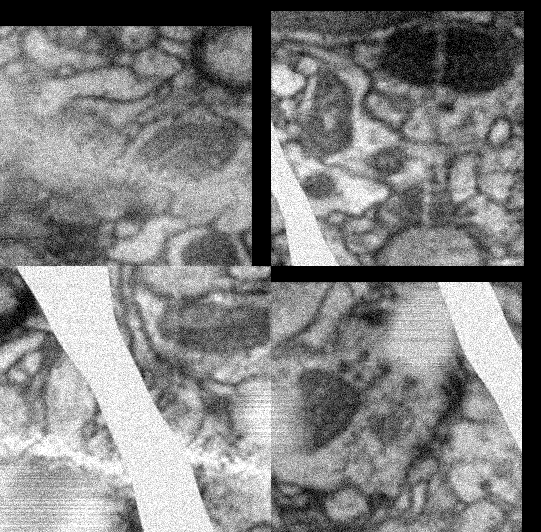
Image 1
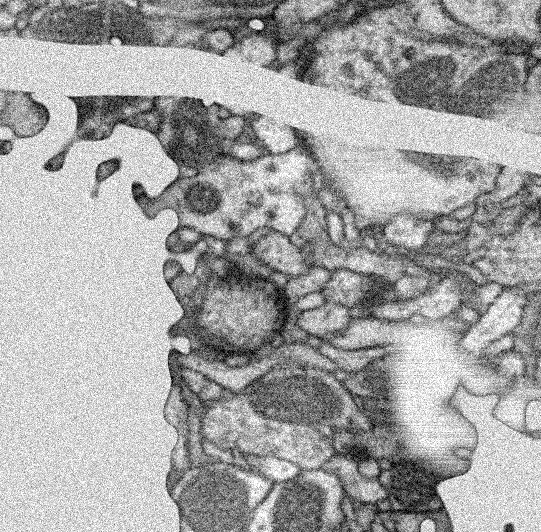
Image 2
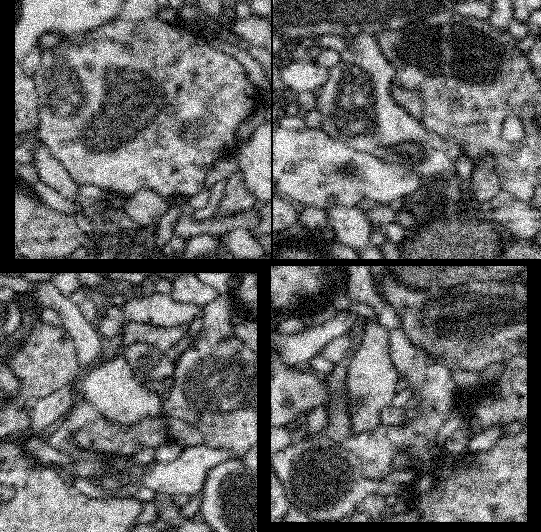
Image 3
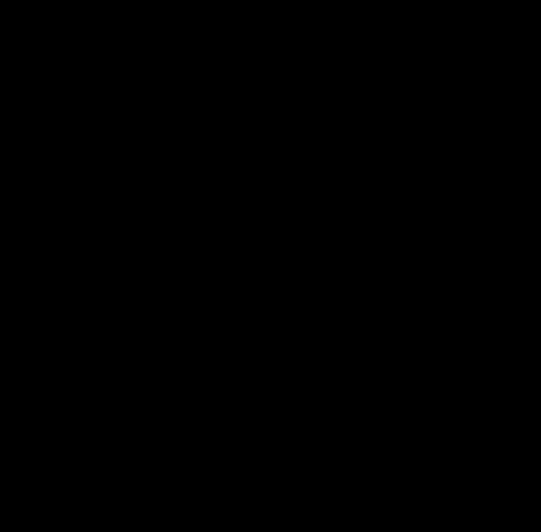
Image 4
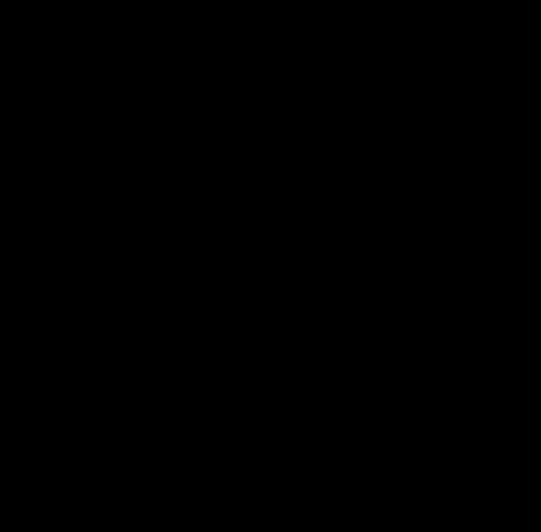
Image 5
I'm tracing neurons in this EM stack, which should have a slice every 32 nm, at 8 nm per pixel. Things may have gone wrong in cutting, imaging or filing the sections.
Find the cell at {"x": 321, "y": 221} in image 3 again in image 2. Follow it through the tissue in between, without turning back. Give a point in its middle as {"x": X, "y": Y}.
{"x": 236, "y": 247}

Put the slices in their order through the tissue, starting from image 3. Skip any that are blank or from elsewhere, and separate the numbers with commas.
3, 1, 2

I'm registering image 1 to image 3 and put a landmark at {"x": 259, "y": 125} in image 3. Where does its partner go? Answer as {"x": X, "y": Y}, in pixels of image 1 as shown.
{"x": 457, "y": 422}

